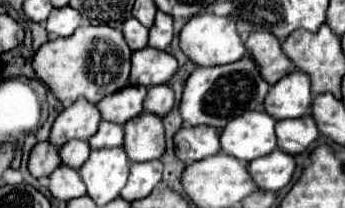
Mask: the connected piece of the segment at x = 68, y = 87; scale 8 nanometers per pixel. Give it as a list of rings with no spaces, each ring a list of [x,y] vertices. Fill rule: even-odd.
[[[77,27],[71,37],[59,37],[39,47],[33,57],[35,75],[51,89],[61,103],[73,103],[77,97],[85,97],[91,103],[101,101],[105,95],[127,87],[129,79],[129,57],[123,33],[111,27]]]

